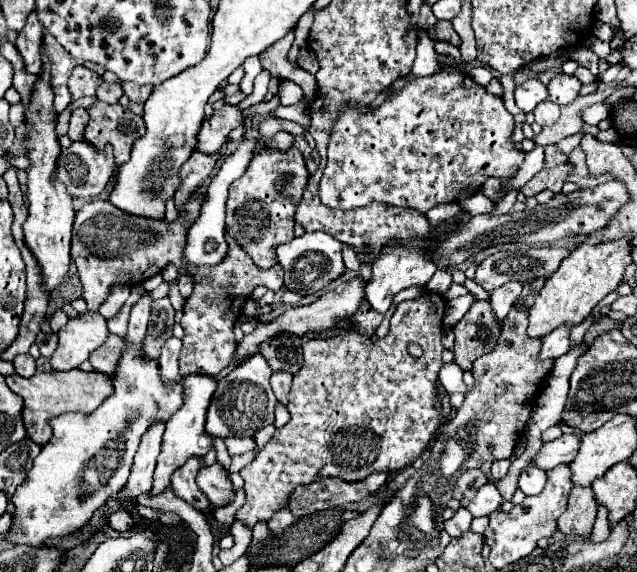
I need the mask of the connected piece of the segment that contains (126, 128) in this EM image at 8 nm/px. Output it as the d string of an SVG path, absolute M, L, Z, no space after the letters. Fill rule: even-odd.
M100 101L90 105L88 113L90 123L86 127L84 139L100 151L110 143L114 147L116 165L126 163L130 159L132 143L146 133L142 117L134 115L130 109L124 109L120 103L106 105Z

